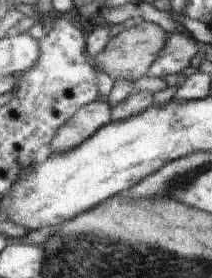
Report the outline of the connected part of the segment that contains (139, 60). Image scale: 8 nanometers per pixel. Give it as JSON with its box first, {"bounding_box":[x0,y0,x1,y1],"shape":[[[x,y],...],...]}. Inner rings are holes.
{"bounding_box":[91,20,169,81],"shape":[[[143,20],[139,25],[129,27],[129,29],[121,31],[111,38],[103,51],[99,55],[95,55],[91,62],[97,72],[109,75],[113,81],[119,79],[119,77],[135,81],[147,73],[167,39],[169,39],[169,34],[162,27],[159,27],[156,23]]]}

